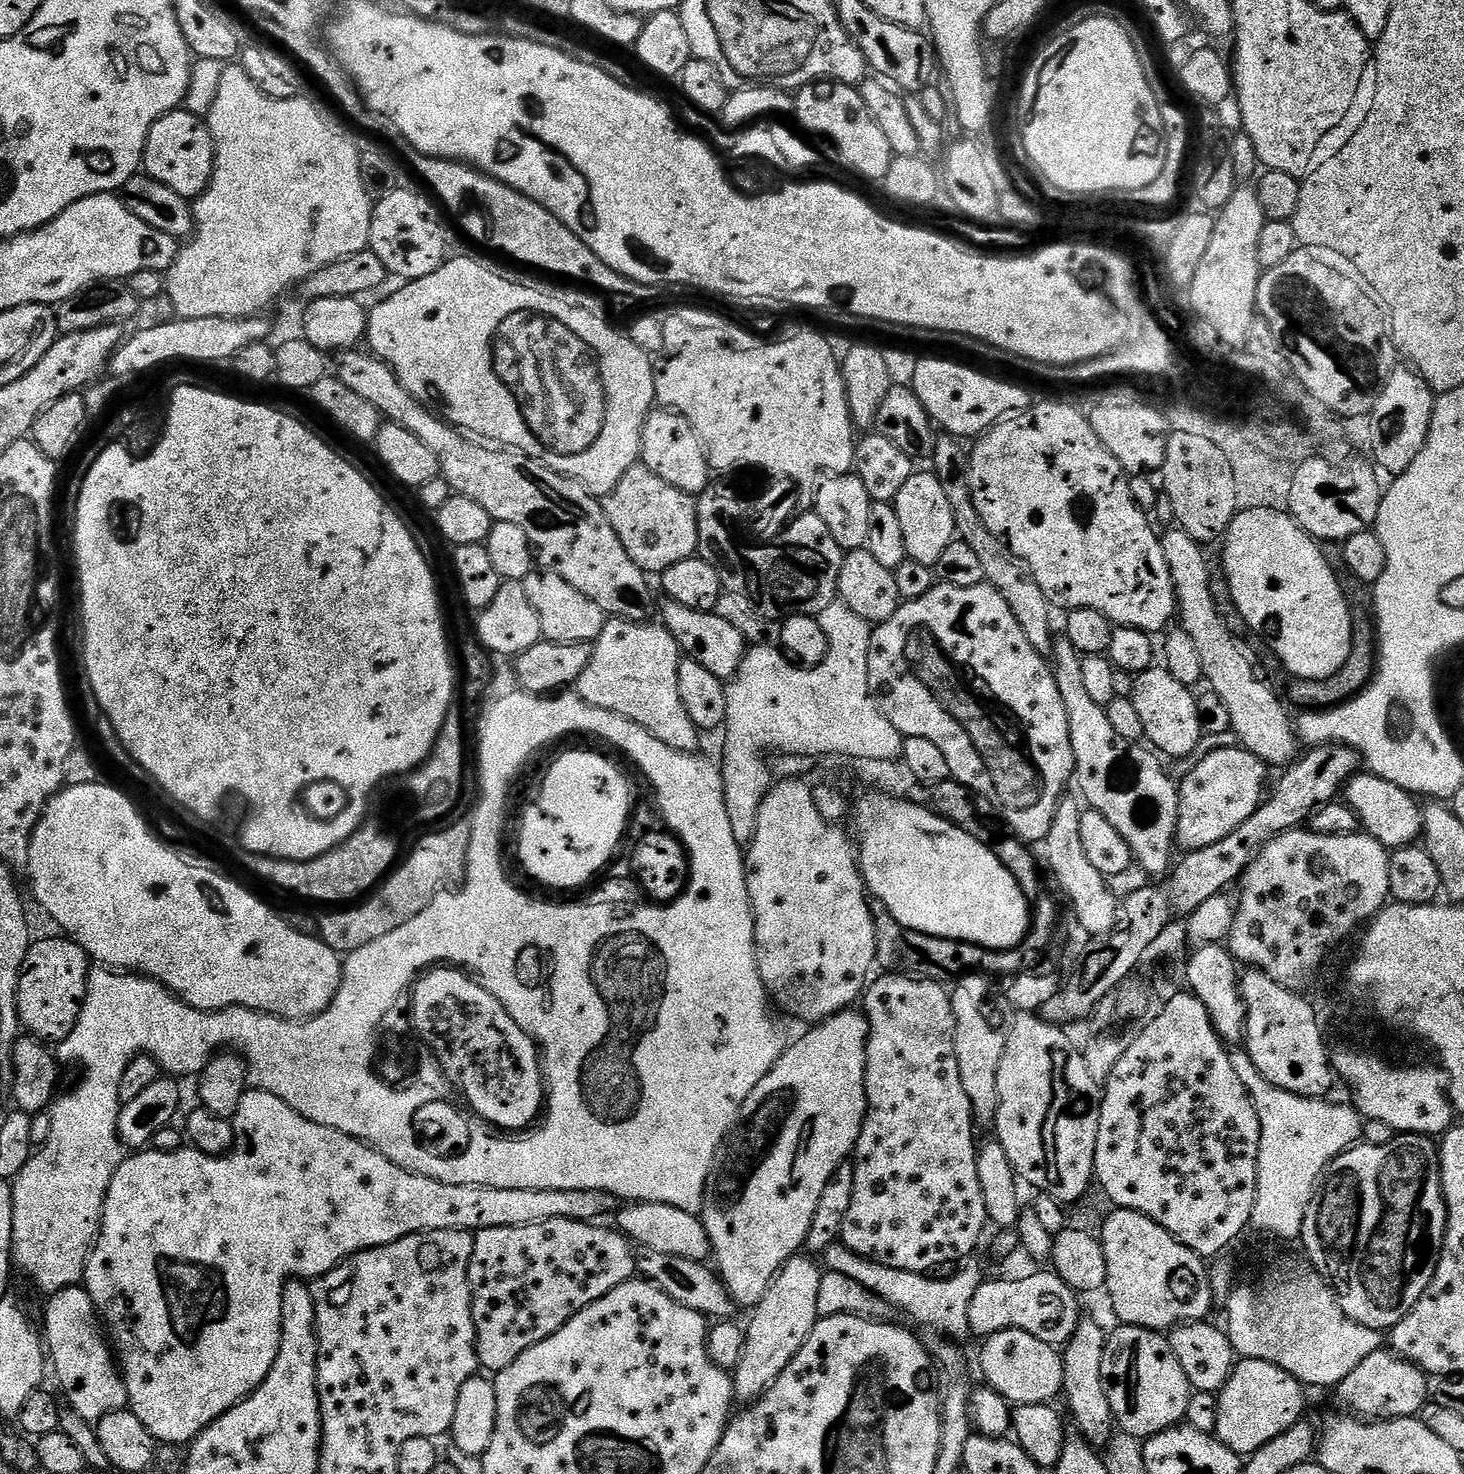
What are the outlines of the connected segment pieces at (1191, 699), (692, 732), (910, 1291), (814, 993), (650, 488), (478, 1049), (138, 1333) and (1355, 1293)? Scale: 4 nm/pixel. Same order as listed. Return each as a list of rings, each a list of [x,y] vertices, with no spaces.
[[[1153,666],[1139,673],[1132,682],[1131,698],[1142,718],[1144,740],[1157,753],[1188,756],[1199,749],[1202,739],[1198,722],[1197,693],[1188,688],[1163,666]]]
[[[609,619],[605,623],[602,634],[592,644],[592,657],[582,670],[580,679],[576,681],[575,691],[592,708],[610,710],[614,714],[622,714],[622,718],[630,718],[638,726],[642,726],[658,742],[666,742],[679,752],[695,753],[700,744],[701,729],[694,726],[690,714],[686,714],[686,706],[682,706],[682,694],[678,694],[678,666],[682,653],[678,642],[664,628],[660,622],[645,622],[635,624],[633,620]]]
[[[843,1242],[831,1244],[822,1254],[822,1260],[827,1271],[846,1274],[846,1278],[851,1278],[853,1282],[866,1286],[866,1290],[878,1294],[878,1298],[882,1298],[895,1311],[897,1308],[898,1311],[905,1312],[906,1315],[913,1316],[914,1319],[921,1320],[932,1328],[937,1328],[940,1331],[937,1333],[956,1342],[969,1335],[970,1298],[974,1298],[974,1290],[978,1290],[978,1286],[982,1283],[982,1275],[980,1276],[978,1269],[964,1268],[949,1280],[931,1280],[933,1277],[928,1274],[894,1270],[890,1266],[882,1266],[873,1260],[856,1256]]]
[[[784,778],[773,783],[772,788],[768,791],[768,796],[761,802],[758,810],[758,830],[754,830],[754,838],[746,848],[746,871],[748,874],[748,900],[752,904],[752,917],[756,923],[756,965],[764,988],[769,997],[775,1003],[777,1000],[790,1015],[805,1020],[805,1025],[815,1026],[822,1020],[828,1020],[831,1016],[851,1009],[855,1005],[852,1003],[855,1000],[857,1003],[863,997],[866,985],[873,975],[872,968],[874,970],[874,965],[877,963],[875,920],[872,917],[870,896],[864,886],[864,876],[860,873],[858,848],[853,837],[851,835],[848,837],[839,823],[832,823],[826,818],[822,818],[818,806],[815,805],[813,785],[807,784],[802,779]]]
[[[637,466],[626,470],[626,474],[622,474],[622,482],[618,482],[618,486],[614,486],[614,490],[610,490],[610,494],[603,497],[602,503],[610,526],[614,526],[614,534],[618,534],[618,542],[622,542],[626,554],[630,554],[632,561],[639,568],[643,568],[645,573],[662,574],[667,568],[674,566],[674,562],[690,560],[697,555],[696,500],[682,490],[670,486],[670,482],[662,482],[662,478],[658,478],[658,474],[650,469]]]
[[[438,966],[431,969],[428,973],[424,974],[424,981],[419,986],[417,991],[417,997],[413,998],[412,1004],[416,1011],[416,1032],[420,1036],[424,1037],[426,1042],[430,1043],[431,1050],[439,1060],[439,1064],[443,1068],[443,1072],[447,1075],[449,1083],[459,1092],[462,1092],[463,1096],[468,1100],[468,1105],[471,1111],[479,1116],[481,1120],[493,1127],[498,1126],[506,1130],[514,1130],[513,1132],[520,1132],[527,1129],[530,1123],[533,1122],[537,1116],[539,1110],[544,1106],[544,1097],[546,1090],[543,1083],[543,1071],[542,1064],[539,1059],[539,1049],[536,1047],[535,1040],[530,1037],[516,1022],[510,1017],[510,1014],[506,1013],[506,1008],[502,1006],[500,1002],[492,994],[490,994],[485,988],[475,980],[472,979],[467,973],[460,971],[459,969],[450,966]]]
[[[245,1092],[231,1121],[236,1142],[232,1145],[231,1152],[215,1161],[216,1176],[196,1176],[192,1184],[180,1184],[176,1176],[160,1176],[158,1165],[143,1164],[136,1157],[139,1155],[129,1155],[120,1163],[106,1194],[100,1233],[96,1236],[96,1243],[89,1252],[84,1267],[82,1287],[93,1300],[96,1314],[114,1345],[114,1356],[128,1391],[128,1408],[136,1415],[138,1422],[142,1422],[142,1426],[150,1430],[153,1440],[161,1445],[191,1445],[196,1436],[206,1430],[206,1426],[213,1424],[219,1416],[227,1414],[236,1404],[248,1399],[266,1378],[266,1374],[270,1374],[270,1366],[274,1366],[274,1358],[278,1358],[278,1346],[282,1338],[282,1290],[290,1280],[314,1281],[354,1254],[398,1242],[403,1236],[415,1232],[462,1230],[475,1234],[502,1226],[538,1226],[551,1220],[596,1222],[601,1219],[599,1216],[604,1216],[607,1212],[615,1213],[618,1208],[615,1196],[598,1190],[498,1190],[494,1186],[447,1184],[434,1178],[419,1176],[390,1162],[390,1158],[386,1158],[378,1149],[371,1148],[362,1140],[342,1134],[330,1126],[318,1126],[318,1122],[302,1118],[298,1110],[286,1106],[282,1098],[269,1092]]]
[[[1396,1134],[1393,1135],[1390,1142],[1386,1142],[1382,1146],[1374,1146],[1363,1142],[1357,1143],[1348,1151],[1342,1153],[1324,1171],[1316,1194],[1306,1210],[1306,1222],[1302,1226],[1302,1245],[1304,1244],[1305,1250],[1308,1251],[1306,1256],[1312,1267],[1332,1285],[1332,1289],[1336,1292],[1336,1300],[1340,1303],[1340,1309],[1349,1318],[1367,1328],[1390,1330],[1395,1324],[1402,1322],[1402,1318],[1406,1318],[1406,1314],[1410,1314],[1410,1310],[1414,1310],[1418,1298],[1422,1298],[1422,1294],[1426,1294],[1426,1286],[1430,1286],[1430,1282],[1434,1278],[1434,1270],[1438,1270],[1440,1251],[1444,1245],[1447,1225],[1448,1211],[1446,1210],[1444,1191],[1440,1181],[1440,1150],[1437,1141],[1431,1136]]]

